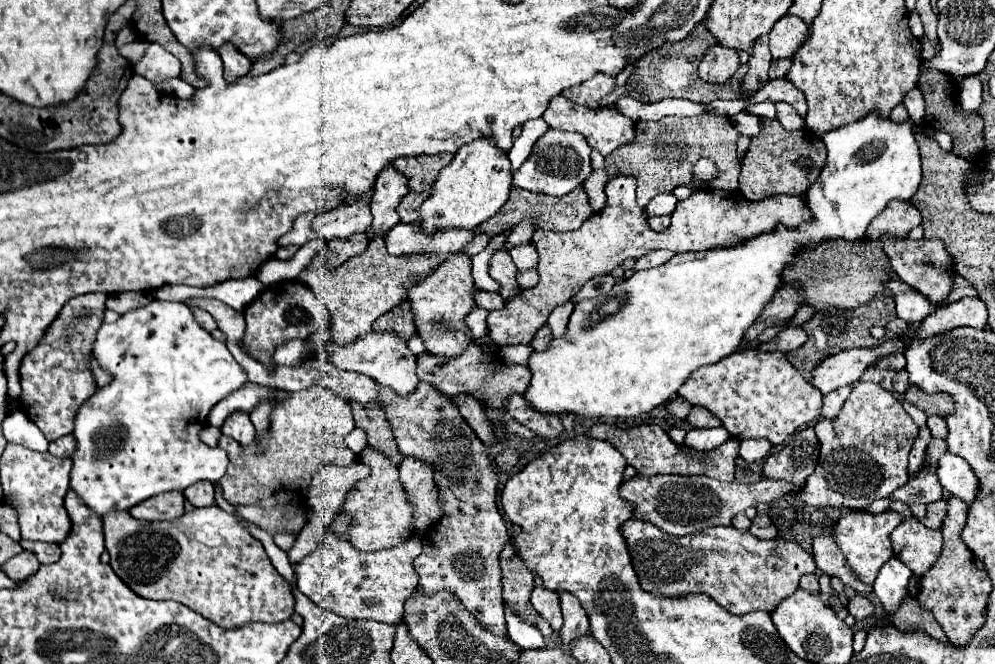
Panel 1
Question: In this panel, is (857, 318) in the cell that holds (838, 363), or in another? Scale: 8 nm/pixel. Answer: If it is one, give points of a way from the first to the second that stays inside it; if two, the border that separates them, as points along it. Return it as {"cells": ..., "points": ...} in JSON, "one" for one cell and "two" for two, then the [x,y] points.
{"cells":"two","points":[[811,371],[827,356],[832,356],[846,349],[875,349],[877,346],[898,337]]}

